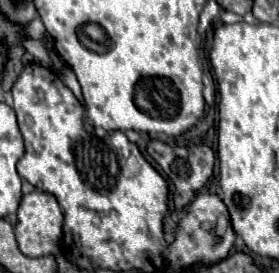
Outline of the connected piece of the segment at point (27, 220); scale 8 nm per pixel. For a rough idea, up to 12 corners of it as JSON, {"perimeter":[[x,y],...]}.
{"perimeter":[[52,194],[22,196],[24,256],[60,254],[62,210]]}

